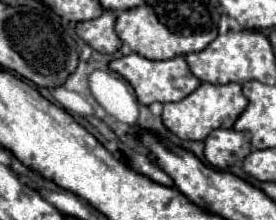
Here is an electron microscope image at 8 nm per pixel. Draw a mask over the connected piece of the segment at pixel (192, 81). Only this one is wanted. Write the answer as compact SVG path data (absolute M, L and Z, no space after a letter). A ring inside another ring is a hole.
M128 54L128 56L114 58L110 62L110 70L118 72L122 78L126 78L132 84L138 102L144 106L148 106L152 102L162 102L162 104L178 102L200 86L200 80L190 72L184 56L176 56L170 60L148 60L140 54Z

